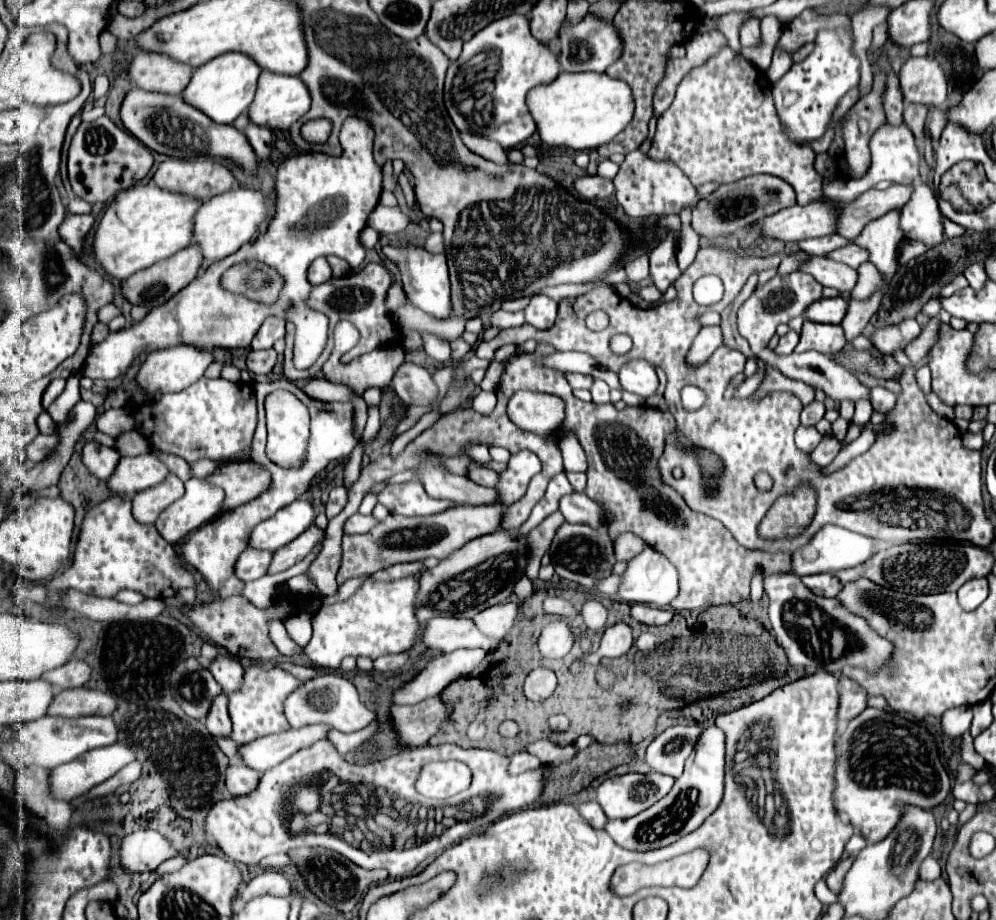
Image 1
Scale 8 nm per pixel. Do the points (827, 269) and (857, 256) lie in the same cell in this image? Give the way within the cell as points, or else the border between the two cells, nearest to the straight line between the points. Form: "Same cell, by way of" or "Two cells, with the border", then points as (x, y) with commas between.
Two cells, with the border (828, 257), (830, 259), (836, 260), (837, 262), (842, 262), (843, 264), (850, 266), (851, 268), (857, 269)

